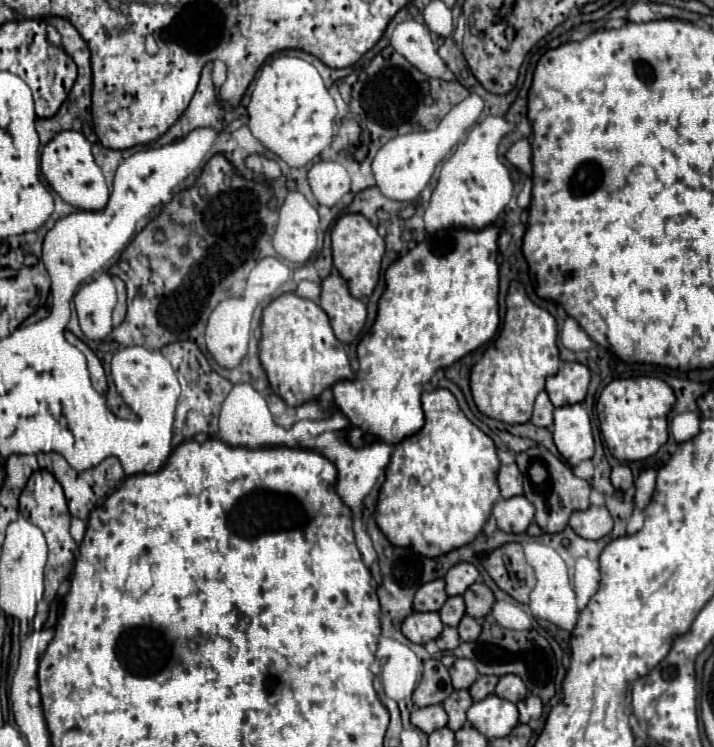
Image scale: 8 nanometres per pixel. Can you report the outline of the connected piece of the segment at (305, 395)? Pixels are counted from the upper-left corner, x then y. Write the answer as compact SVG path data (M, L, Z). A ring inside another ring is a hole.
M285 293L263 309L259 359L273 393L291 407L315 399L337 381L353 379L343 343L337 341L327 313L317 303L295 293Z

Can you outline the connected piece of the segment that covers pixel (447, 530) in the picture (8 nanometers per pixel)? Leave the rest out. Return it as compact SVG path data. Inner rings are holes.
M425 391L421 395L421 403L425 411L425 425L419 433L395 445L385 471L385 483L379 491L375 521L393 545L411 547L423 557L439 557L471 543L489 519L493 505L501 499L497 485L497 471L501 463L495 453L495 443L463 415L451 391Z

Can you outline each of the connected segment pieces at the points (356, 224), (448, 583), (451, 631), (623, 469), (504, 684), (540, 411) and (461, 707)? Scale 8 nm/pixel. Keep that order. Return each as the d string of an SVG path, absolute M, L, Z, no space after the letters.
M347 213L331 229L331 243L333 243L333 265L339 271L339 275L347 281L351 295L357 299L369 297L379 281L381 257L385 253L383 237L379 237L377 229L363 215Z
M457 563L445 575L445 591L449 595L463 595L469 585L479 577L479 571L471 563Z
M445 627L443 633L435 639L435 643L437 643L437 647L441 651L453 651L459 645L459 633L457 633L457 629L455 627Z
M617 465L613 467L611 471L611 483L617 491L625 493L627 489L633 487L633 475L631 475L631 469L627 465Z
M503 675L503 677L499 677L499 683L495 687L495 695L503 697L511 703L517 703L527 697L527 687L523 685L523 681L517 675Z
M541 391L535 399L535 405L533 405L533 415L531 415L531 423L537 425L537 427L551 427L553 425L553 403L549 401L547 393Z
M467 689L453 691L451 697L447 697L447 701L441 703L443 709L445 709L447 715L449 715L447 727L449 727L451 731L457 731L457 729L461 729L461 727L467 723L465 711L471 707L471 703L473 703L473 699L471 699L471 695L469 695Z

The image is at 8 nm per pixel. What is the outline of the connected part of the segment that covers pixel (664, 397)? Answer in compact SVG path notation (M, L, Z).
M629 377L611 381L597 401L601 433L611 455L619 461L641 461L655 455L667 441L667 413L671 411L673 401L675 395L671 387L661 379Z

